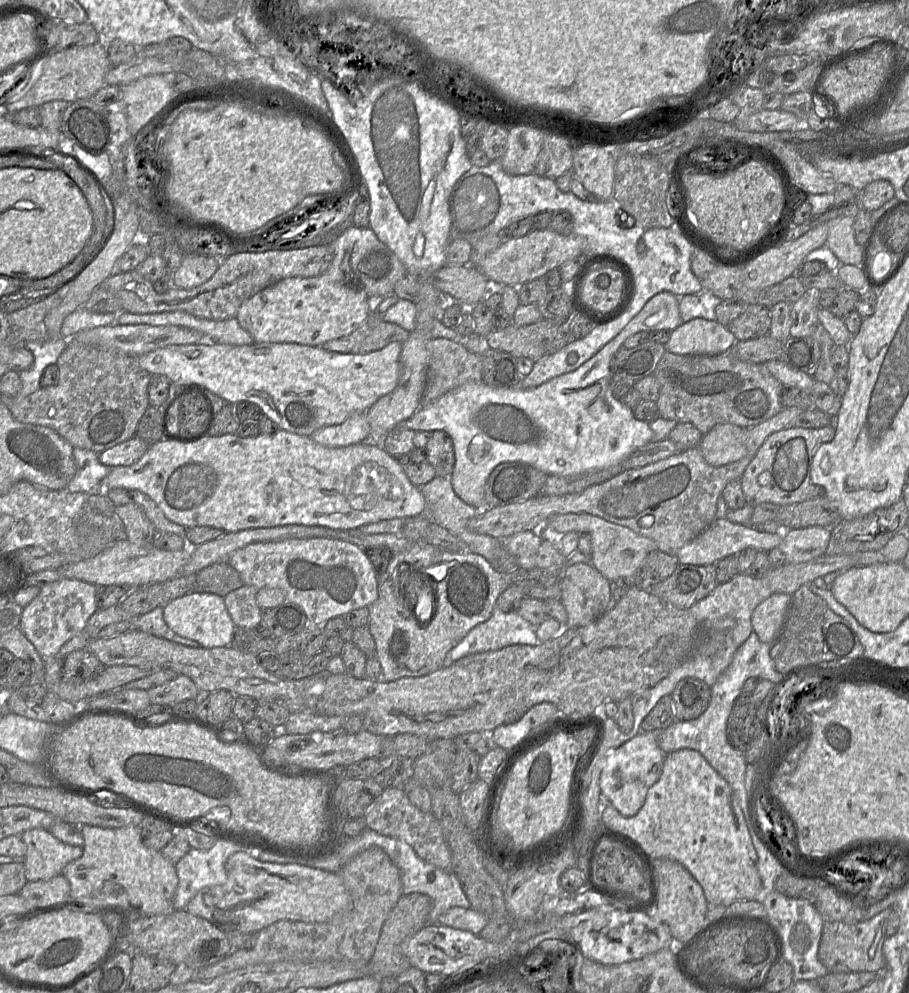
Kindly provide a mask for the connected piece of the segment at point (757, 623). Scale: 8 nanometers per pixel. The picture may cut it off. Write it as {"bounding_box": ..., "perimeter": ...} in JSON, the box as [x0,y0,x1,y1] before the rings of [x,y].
{"bounding_box":[751,593,790,645],"perimeter":[[[774,593],[754,609],[751,624],[762,642],[771,645],[779,637],[790,602],[790,594]]]}

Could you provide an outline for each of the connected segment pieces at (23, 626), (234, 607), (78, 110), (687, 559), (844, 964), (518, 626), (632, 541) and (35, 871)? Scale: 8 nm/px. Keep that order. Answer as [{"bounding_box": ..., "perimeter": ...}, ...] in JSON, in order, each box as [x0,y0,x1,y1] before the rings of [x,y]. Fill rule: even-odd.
[{"bounding_box":[19,579,98,692],"perimeter":[[[60,579],[40,585],[39,594],[22,609],[19,629],[44,661],[47,692],[54,690],[62,678],[61,647],[85,631],[88,620],[98,609],[96,591],[97,587],[91,583],[78,579]]]},{"bounding_box":[223,584,262,628],"perimeter":[[[243,584],[223,597],[227,611],[236,628],[254,628],[262,619],[262,609],[256,602],[259,589]]]},{"bounding_box":[61,85,122,154],"perimeter":[[[103,85],[92,97],[70,103],[61,117],[61,132],[92,154],[100,154],[112,142],[105,106],[122,99],[120,86]]]},{"bounding_box":[676,517,782,565],"perimeter":[[[722,517],[717,518],[702,533],[681,547],[676,553],[676,557],[681,564],[709,565],[747,548],[768,552],[779,547],[782,539],[779,533],[759,531],[755,527],[734,523],[726,517]]]},{"bounding_box":[818,907,892,973],"perimeter":[[[888,907],[871,919],[854,924],[825,921],[818,949],[820,962],[830,973],[882,972],[886,966],[882,951],[886,922],[892,911],[892,907]]]},{"bounding_box":[444,609,539,666],"perimeter":[[[494,609],[490,619],[475,626],[450,650],[444,666],[471,654],[495,651],[515,644],[534,646],[539,643],[535,626],[517,612]]]},{"bounding_box":[541,513,658,582],"perimeter":[[[587,513],[557,514],[548,518],[541,526],[549,528],[549,534],[563,535],[569,532],[578,532],[587,535],[591,542],[591,556],[589,562],[610,582],[632,581],[647,556],[658,550],[655,542],[639,535],[631,529],[601,519]]]},{"bounding_box":[20,829,83,882],"perimeter":[[[46,829],[27,830],[20,837],[26,845],[25,877],[31,882],[61,875],[67,864],[83,854],[81,847],[61,842]]]}]

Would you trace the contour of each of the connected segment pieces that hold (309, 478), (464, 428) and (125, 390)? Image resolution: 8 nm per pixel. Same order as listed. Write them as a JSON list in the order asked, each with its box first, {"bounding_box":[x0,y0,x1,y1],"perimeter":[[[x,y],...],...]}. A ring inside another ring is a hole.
[{"bounding_box":[102,429,426,532],"perimeter":[[[279,429],[274,434],[260,433],[253,437],[240,437],[237,434],[221,436],[205,434],[196,440],[184,442],[163,438],[150,445],[143,456],[134,464],[114,467],[102,480],[102,492],[105,493],[112,488],[139,490],[147,494],[169,520],[185,528],[210,526],[223,532],[237,532],[251,528],[271,528],[289,524],[322,526],[330,529],[356,529],[382,520],[419,516],[426,509],[426,500],[422,495],[421,489],[410,482],[398,459],[390,455],[380,444],[365,441],[345,447],[332,448],[316,443],[310,436],[303,436],[282,429]]]},{"bounding_box":[397,292,683,510],"perimeter":[[[670,292],[653,296],[622,331],[576,370],[557,376],[534,388],[499,389],[483,382],[469,382],[442,395],[431,404],[422,405],[397,427],[414,431],[446,432],[453,441],[455,465],[451,484],[465,503],[478,510],[488,508],[485,500],[486,481],[493,469],[505,462],[523,462],[549,475],[577,476],[616,465],[654,440],[649,423],[636,419],[632,409],[616,399],[611,391],[610,364],[623,342],[640,331],[673,331],[683,323],[679,298]]]},{"bounding_box":[9,340,151,453],"perimeter":[[[67,340],[56,365],[59,369],[57,384],[40,387],[24,398],[9,399],[9,410],[17,421],[51,428],[74,448],[96,453],[135,436],[138,422],[149,407],[147,391],[151,379],[151,374],[140,367],[136,357],[116,349],[93,347]]]}]

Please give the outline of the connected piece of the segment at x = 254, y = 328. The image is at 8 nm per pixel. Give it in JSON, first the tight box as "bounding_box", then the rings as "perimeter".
{"bounding_box":[236,276,369,347],"perimeter":[[[316,276],[289,277],[266,287],[243,302],[236,318],[255,343],[297,343],[321,347],[330,340],[353,333],[369,316],[368,296],[363,290]]]}

